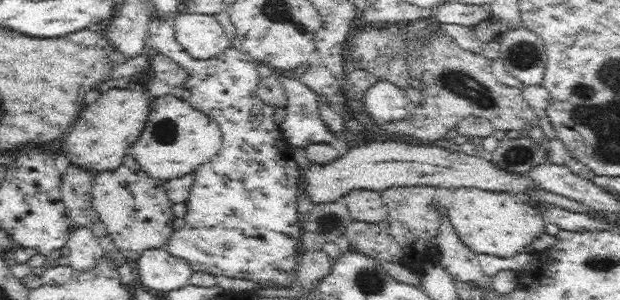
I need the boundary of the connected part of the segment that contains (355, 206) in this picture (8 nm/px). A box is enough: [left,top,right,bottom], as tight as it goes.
[344,189,388,223]

